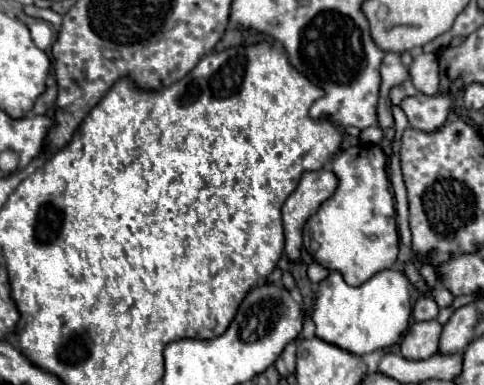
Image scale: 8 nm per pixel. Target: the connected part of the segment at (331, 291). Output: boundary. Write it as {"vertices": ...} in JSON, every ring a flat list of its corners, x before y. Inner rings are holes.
{"vertices":[[335,271,319,283,317,307,313,311,313,321,317,327,317,337,337,345,353,355,373,353,377,349,393,347,403,331,407,329,411,317,411,299,407,277,399,271,381,271,373,275,359,287,351,287]]}

